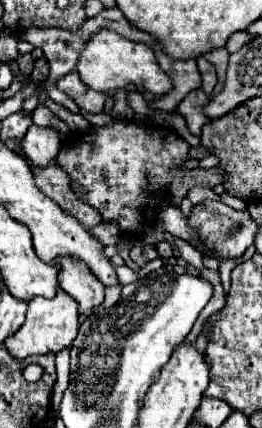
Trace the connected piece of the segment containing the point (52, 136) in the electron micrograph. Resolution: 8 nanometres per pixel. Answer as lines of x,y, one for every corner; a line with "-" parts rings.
32,125
26,137
22,139
22,151
34,167
46,167
50,161
56,159
60,151
60,137
50,127
44,129

